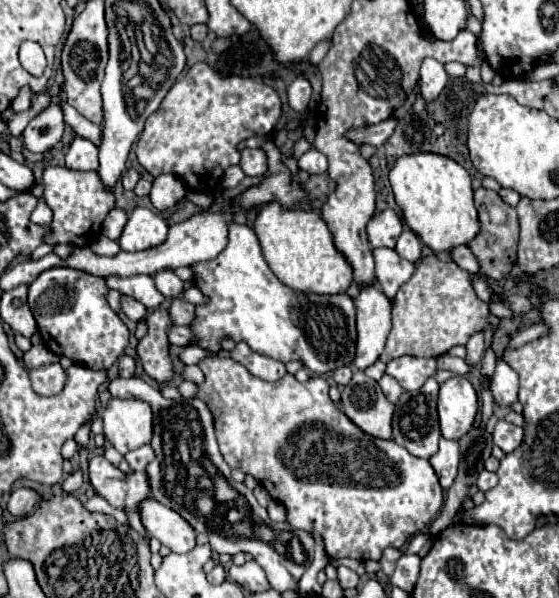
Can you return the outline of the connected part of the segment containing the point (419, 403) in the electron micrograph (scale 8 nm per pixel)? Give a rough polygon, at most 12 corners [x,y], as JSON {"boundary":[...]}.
{"boundary":[[438,382],[404,392],[394,442],[418,458],[438,452]]}

